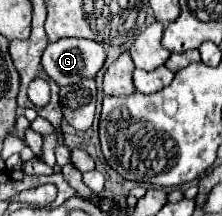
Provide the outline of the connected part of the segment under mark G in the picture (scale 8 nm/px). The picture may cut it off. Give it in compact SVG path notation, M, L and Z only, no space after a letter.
M60 39L50 43L42 55L46 75L60 87L74 85L80 79L96 77L106 61L102 43L88 39Z

